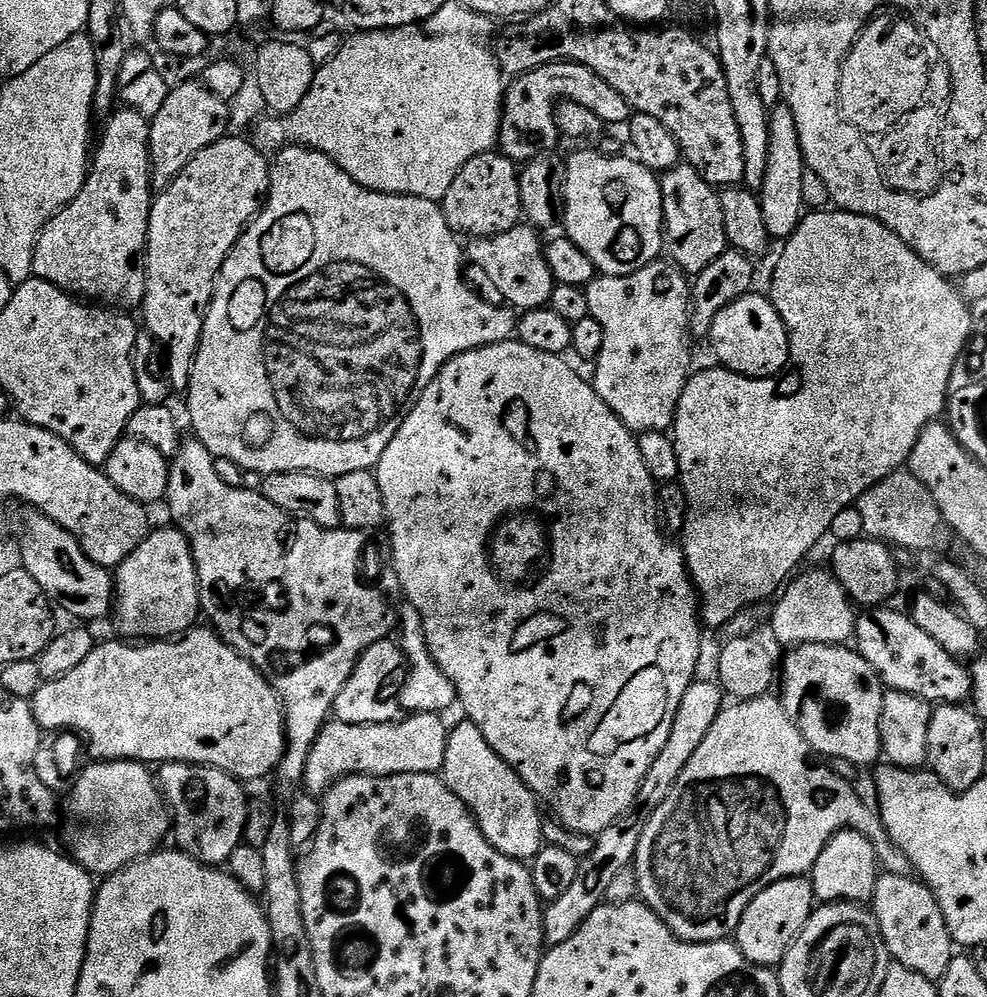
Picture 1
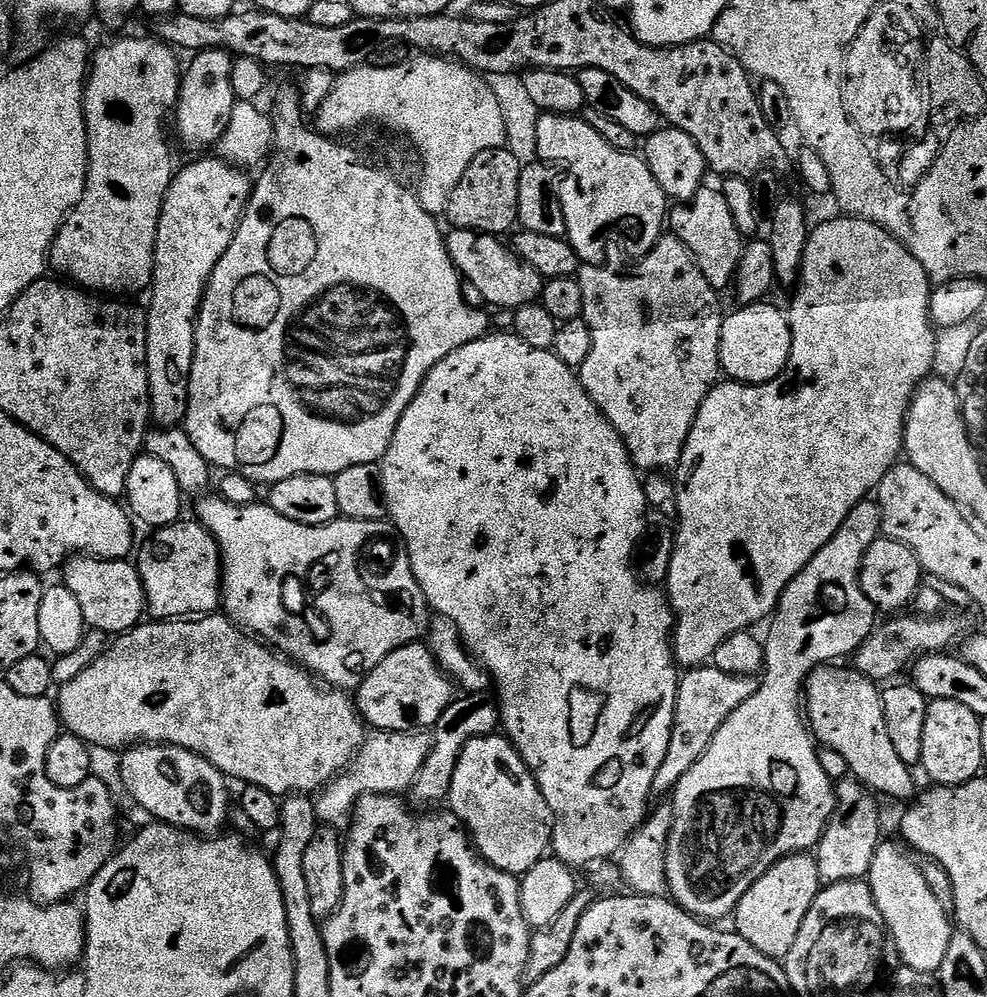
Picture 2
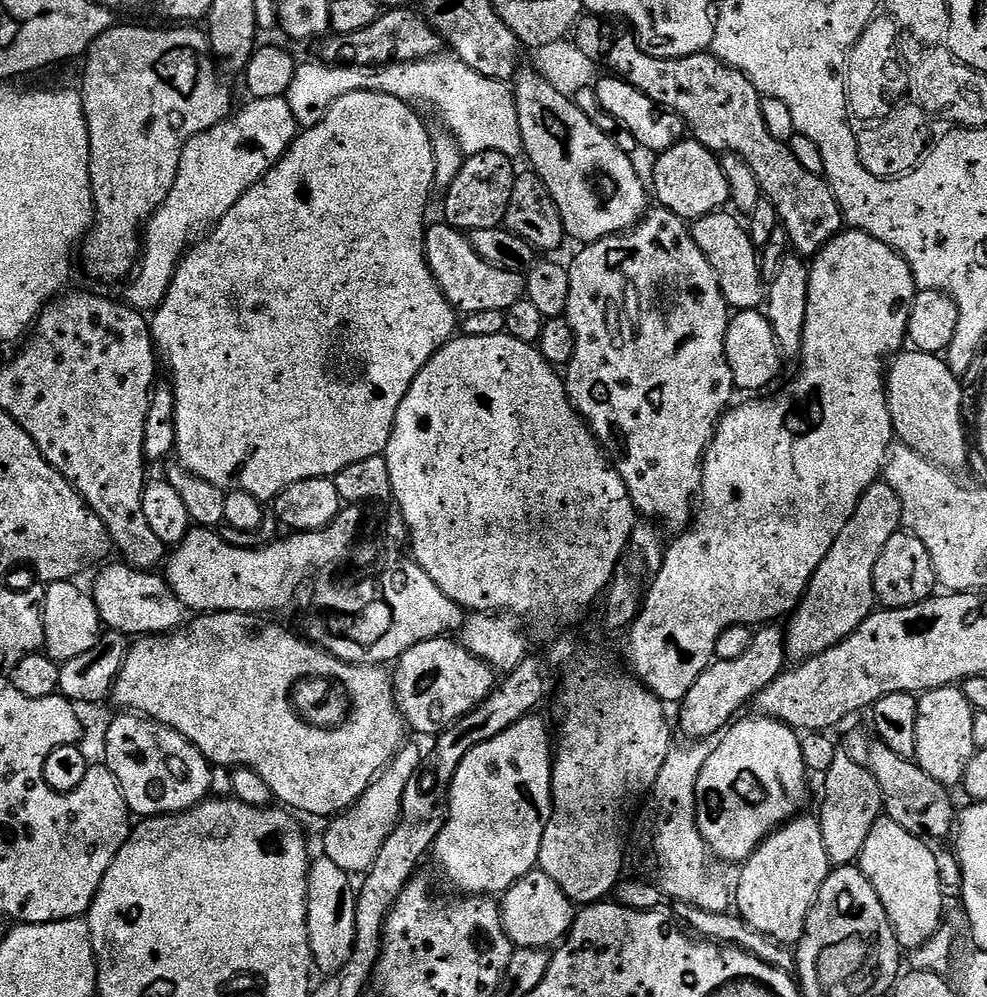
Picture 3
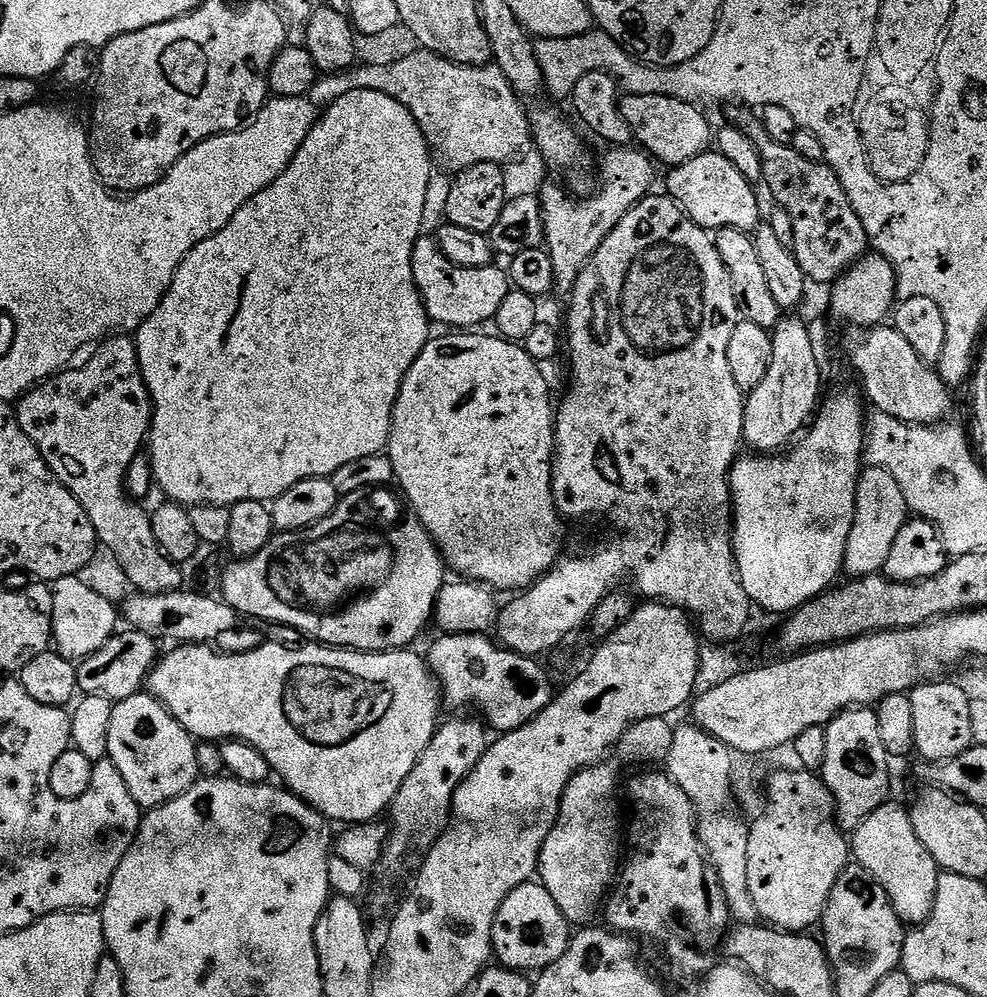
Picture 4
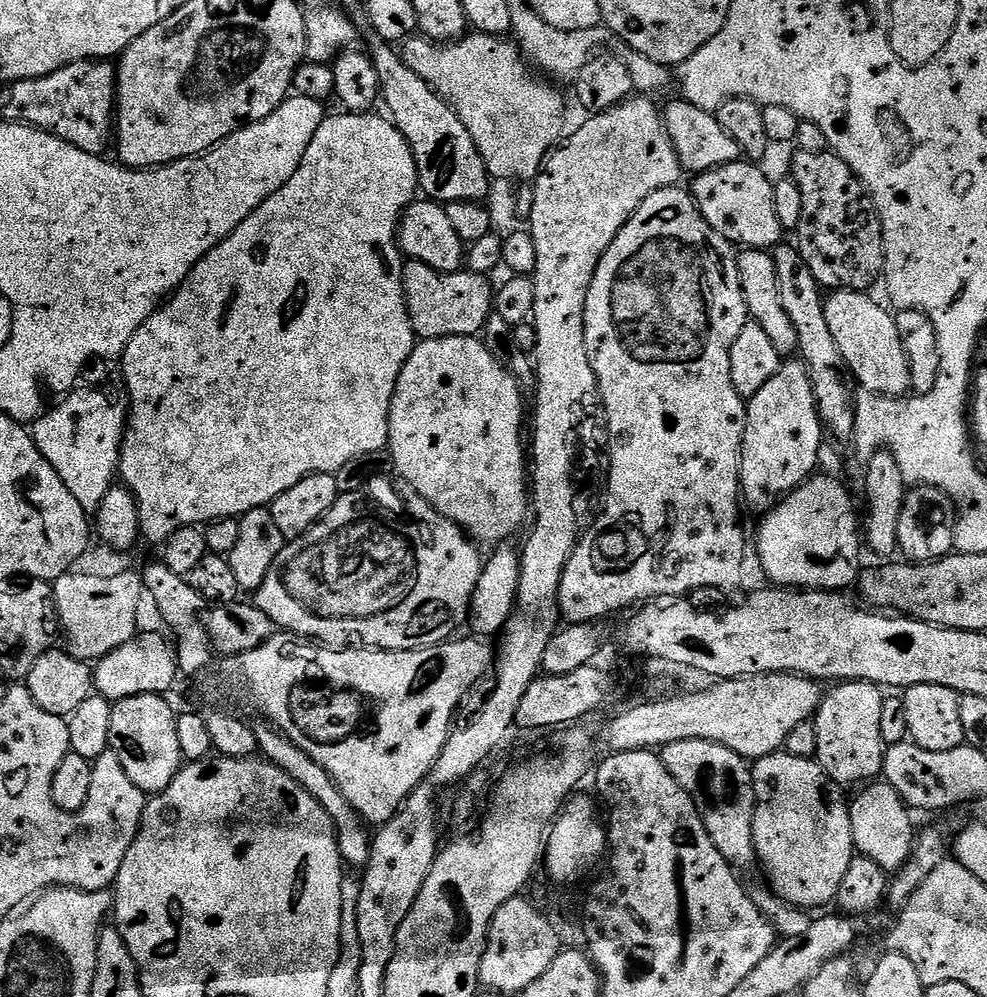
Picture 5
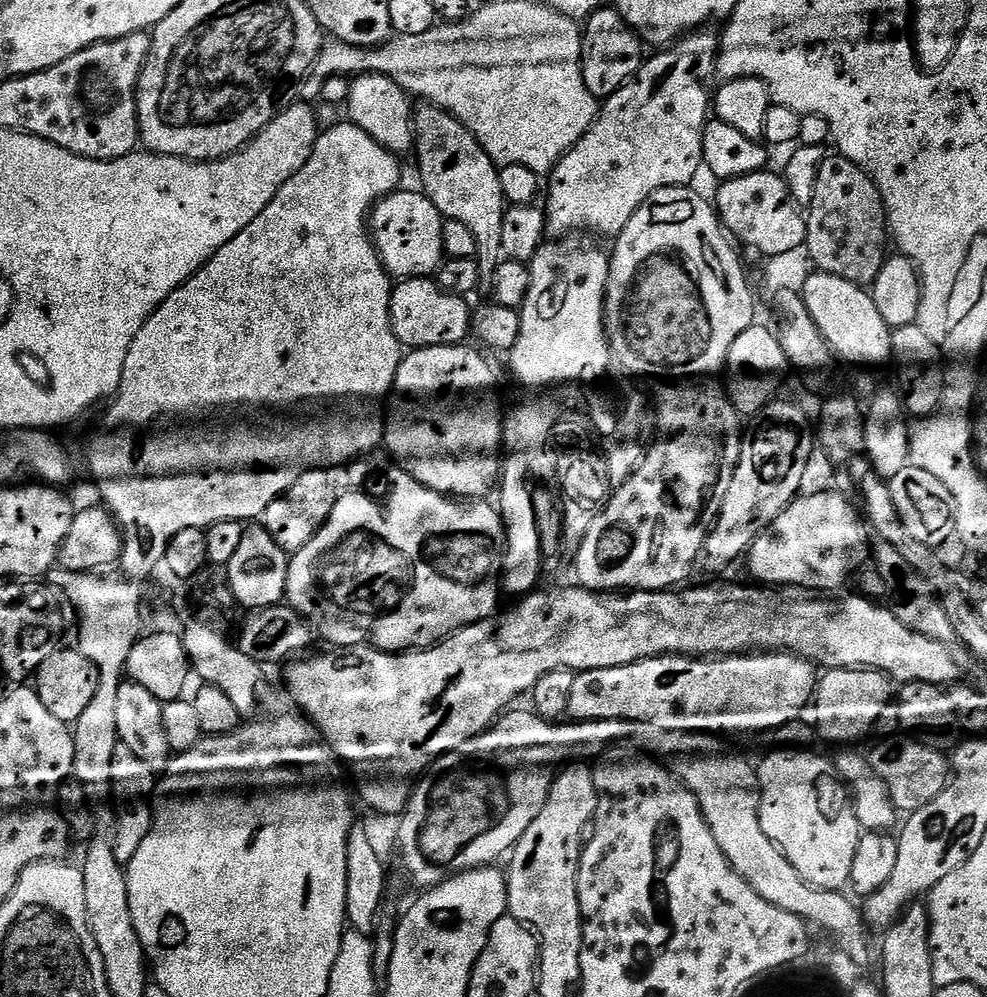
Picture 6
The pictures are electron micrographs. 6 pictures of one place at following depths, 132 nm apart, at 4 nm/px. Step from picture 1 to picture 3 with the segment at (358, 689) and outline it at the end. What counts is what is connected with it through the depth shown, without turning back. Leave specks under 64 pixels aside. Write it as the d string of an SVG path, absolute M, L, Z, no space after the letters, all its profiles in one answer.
M439 636L410 646L394 664L396 705L405 725L424 736L435 738L454 722L491 696L498 683L497 673L482 658L470 654L459 639Z

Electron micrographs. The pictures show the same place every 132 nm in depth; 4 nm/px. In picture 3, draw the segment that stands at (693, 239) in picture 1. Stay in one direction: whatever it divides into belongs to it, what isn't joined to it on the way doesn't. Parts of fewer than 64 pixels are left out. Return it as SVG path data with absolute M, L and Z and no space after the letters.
M721 210L691 221L690 227L694 242L698 242L698 250L706 254L706 262L710 262L710 266L714 266L714 274L718 274L718 286L729 309L736 312L759 309L766 300L766 277L761 272L761 257L756 243L750 238L741 217Z

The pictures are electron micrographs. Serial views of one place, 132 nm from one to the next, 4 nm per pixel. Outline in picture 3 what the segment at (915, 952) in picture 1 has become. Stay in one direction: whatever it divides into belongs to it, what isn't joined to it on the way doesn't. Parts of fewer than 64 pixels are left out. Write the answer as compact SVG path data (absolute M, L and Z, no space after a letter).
M881 818L870 830L870 838L866 838L866 846L862 846L858 861L860 871L866 874L870 886L874 886L890 918L890 926L904 950L922 947L945 919L940 864L928 848L931 847L919 836L910 834L910 830L902 830L898 822Z

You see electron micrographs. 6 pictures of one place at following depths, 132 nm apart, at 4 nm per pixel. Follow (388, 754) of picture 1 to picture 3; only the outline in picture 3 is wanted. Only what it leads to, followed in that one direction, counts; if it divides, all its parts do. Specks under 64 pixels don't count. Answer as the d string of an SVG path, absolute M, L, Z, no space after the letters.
M405 743L397 752L387 768L376 777L371 786L360 796L359 802L352 805L347 811L333 817L327 824L328 828L322 838L323 855L328 856L332 862L349 874L367 873L378 854L385 845L386 838L394 830L400 820L402 794L406 794L406 786L416 779L420 768L420 752L412 745Z

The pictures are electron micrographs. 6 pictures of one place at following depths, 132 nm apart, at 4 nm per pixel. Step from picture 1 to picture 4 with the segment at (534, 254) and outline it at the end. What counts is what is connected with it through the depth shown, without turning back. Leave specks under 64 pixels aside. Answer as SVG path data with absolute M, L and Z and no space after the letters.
M421 238L412 251L414 282L424 300L433 325L445 324L448 330L476 330L479 324L495 321L502 298L510 291L510 277L503 267L457 268L440 253L437 241Z

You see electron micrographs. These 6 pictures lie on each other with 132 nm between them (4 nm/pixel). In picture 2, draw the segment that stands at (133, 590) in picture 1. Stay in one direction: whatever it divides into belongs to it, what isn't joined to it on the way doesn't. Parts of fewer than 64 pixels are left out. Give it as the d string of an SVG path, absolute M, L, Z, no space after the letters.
M184 518L165 528L155 529L151 535L144 545L139 545L134 560L136 569L140 571L148 599L146 608L151 619L163 622L215 613L222 604L222 569L216 537L211 536L192 518Z

